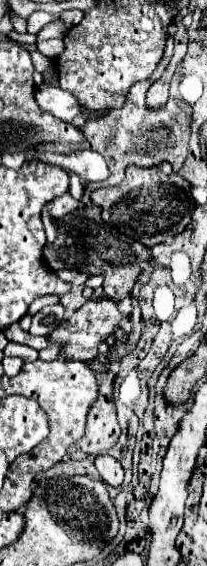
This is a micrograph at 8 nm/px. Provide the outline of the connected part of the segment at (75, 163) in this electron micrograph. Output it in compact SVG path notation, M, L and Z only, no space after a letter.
M28 150L28 154L38 156L40 160L48 162L48 164L70 170L82 182L102 182L110 176L104 158L94 150L76 150L76 152L70 152L70 154L50 154L50 152L36 154L34 150Z

